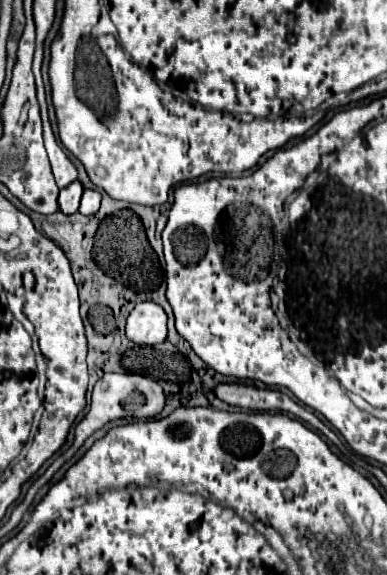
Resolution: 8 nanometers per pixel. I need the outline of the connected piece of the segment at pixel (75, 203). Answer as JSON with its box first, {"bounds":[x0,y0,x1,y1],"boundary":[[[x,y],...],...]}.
{"bounds":[59,181,83,215],"boundary":[[[73,181],[71,185],[67,185],[65,189],[61,189],[59,193],[59,211],[65,213],[65,215],[73,215],[77,213],[79,209],[79,201],[81,201],[81,193],[83,193],[83,187],[79,181]]]}

